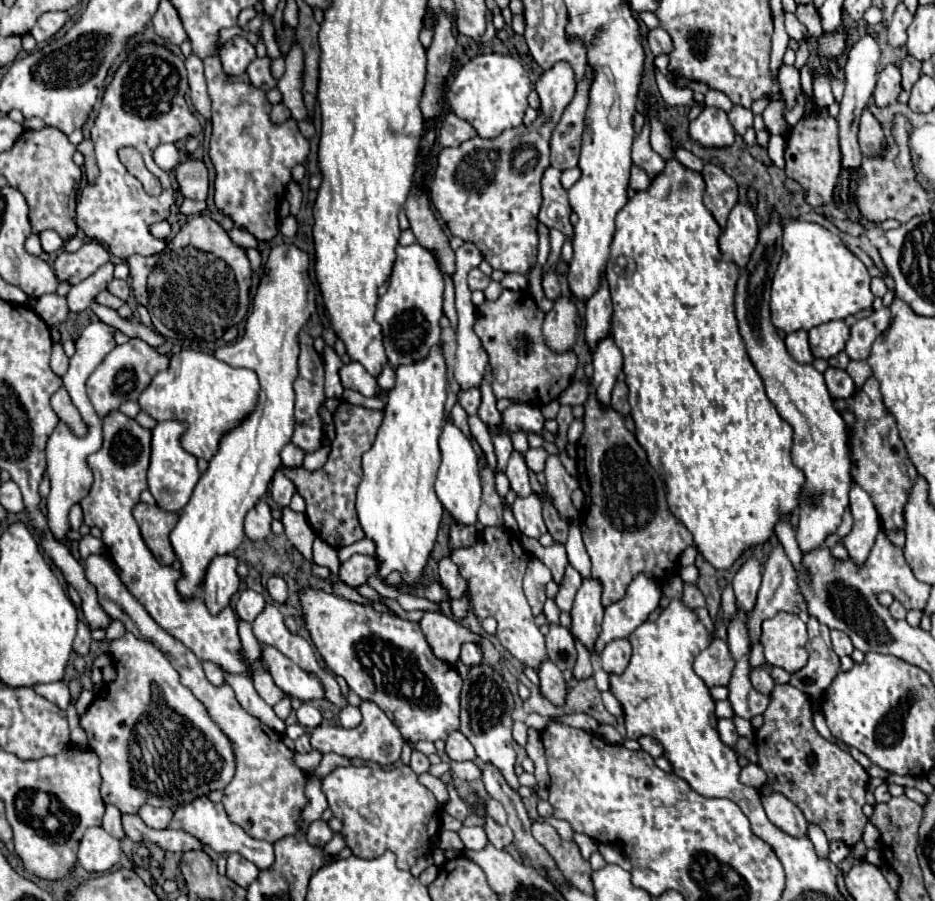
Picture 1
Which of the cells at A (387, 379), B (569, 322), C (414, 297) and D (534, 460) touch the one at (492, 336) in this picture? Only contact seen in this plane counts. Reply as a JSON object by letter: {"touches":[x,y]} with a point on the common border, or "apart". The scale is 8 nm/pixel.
{"A":"apart","B":{"touches":[545,341]},"C":"apart","D":"apart"}

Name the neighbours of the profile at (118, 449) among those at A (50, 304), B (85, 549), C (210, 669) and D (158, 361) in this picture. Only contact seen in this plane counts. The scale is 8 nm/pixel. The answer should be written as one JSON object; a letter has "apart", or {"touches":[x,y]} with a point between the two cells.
{"A":"apart","B":{"touches":[104,545]},"C":{"touches":[214,663]},"D":{"touches":[111,413]}}

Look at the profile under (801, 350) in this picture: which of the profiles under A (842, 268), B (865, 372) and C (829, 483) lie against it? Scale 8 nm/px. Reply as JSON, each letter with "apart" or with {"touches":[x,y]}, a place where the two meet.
{"A":{"touches":[798,330]},"B":"apart","C":{"touches":[792,356]}}

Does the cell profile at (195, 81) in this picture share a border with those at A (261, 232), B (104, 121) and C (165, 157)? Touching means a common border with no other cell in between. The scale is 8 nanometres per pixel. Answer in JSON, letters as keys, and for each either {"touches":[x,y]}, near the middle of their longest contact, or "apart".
{"A":{"touches":[207,89]},"B":{"touches":[186,77]},"C":"apart"}

